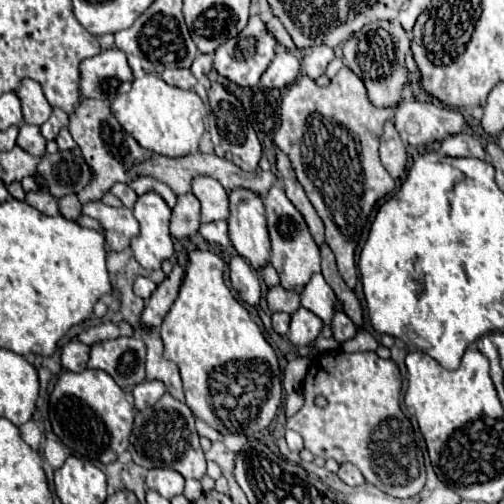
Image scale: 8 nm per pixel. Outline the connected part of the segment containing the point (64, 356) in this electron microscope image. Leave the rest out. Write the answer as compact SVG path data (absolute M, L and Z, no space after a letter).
M77 339L69 341L61 349L61 365L73 373L81 373L87 369L87 359L89 359L89 347L79 343Z

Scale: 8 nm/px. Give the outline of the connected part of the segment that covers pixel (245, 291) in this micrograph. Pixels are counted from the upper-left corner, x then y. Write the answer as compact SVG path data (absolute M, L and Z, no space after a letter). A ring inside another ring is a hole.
M235 255L229 261L229 279L233 289L239 293L239 297L249 303L251 307L259 305L261 301L261 287L257 273L247 265L247 261L239 255Z

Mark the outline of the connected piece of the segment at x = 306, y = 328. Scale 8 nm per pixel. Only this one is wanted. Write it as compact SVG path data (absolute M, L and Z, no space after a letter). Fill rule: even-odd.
M299 307L293 315L291 315L291 329L289 329L289 339L295 345L307 345L309 341L317 339L317 335L321 333L321 319L307 311L305 307Z

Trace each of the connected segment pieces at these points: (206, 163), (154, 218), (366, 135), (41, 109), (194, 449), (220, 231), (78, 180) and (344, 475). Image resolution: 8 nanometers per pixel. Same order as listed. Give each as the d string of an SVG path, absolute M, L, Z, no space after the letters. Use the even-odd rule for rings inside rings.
M195 153L195 155L187 155L187 157L177 157L177 159L163 157L163 155L151 155L147 161L143 161L143 165L135 165L135 169L131 169L131 177L143 177L143 175L149 175L149 177L155 177L155 179L167 183L175 191L175 195L191 191L191 179L197 175L207 175L207 177L217 179L227 191L249 189L249 191L257 193L261 199L269 193L271 185L277 183L277 175L273 175L271 171L257 169L253 173L245 173L237 165L231 165L231 161L221 159L215 153L209 153L209 155L207 153Z
M151 191L137 199L133 215L139 221L141 231L131 239L131 251L147 271L159 269L161 261L173 255L173 241L169 235L171 207L159 193Z
M343 67L327 87L319 87L307 75L297 77L295 83L287 87L280 105L280 126L273 141L283 153L289 155L299 183L303 185L317 215L323 219L327 245L331 247L337 259L337 269L341 277L351 289L357 283L355 249L363 235L363 227L367 225L367 217L375 201L395 189L395 179L391 179L391 175L385 171L377 153L383 125L385 121L393 119L393 115L395 115L395 107L379 109L371 105L371 101L367 101L367 89L363 81L359 81L359 77L355 77L355 73L351 73L351 69L347 67Z
M23 79L19 91L17 91L21 105L23 105L23 119L29 125L43 125L47 117L51 117L51 105L43 97L43 89L37 81L33 79Z
M165 393L151 409L139 411L135 415L133 433L129 437L129 453L133 457L133 463L145 469L167 467L179 471L185 479L201 479L205 475L205 457L199 447L193 413L185 403L173 399L169 393Z
M211 221L211 223L203 223L199 227L199 233L215 245L227 247L229 245L229 233L227 233L227 223L225 221Z
M71 151L45 153L37 165L37 173L45 179L49 193L65 197L67 193L79 193L91 181L91 169L87 169L87 161L81 155Z
M343 463L343 465L339 467L337 475L339 475L339 479L341 479L343 483L347 483L347 485L351 485L351 487L357 487L357 485L363 485L363 483L365 483L365 477L363 477L363 475L359 473L359 469L357 469L355 465L351 465L351 463Z

